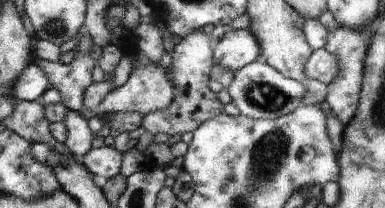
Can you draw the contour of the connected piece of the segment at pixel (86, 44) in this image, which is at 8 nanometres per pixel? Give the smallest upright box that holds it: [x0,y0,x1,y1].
[33,35,98,112]

